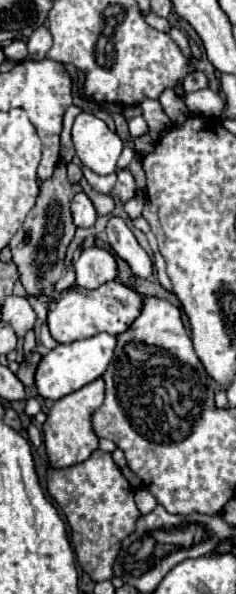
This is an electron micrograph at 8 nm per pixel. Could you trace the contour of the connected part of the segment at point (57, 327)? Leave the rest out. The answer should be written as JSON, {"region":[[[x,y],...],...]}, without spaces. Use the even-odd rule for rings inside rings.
{"region":[[[108,281],[92,291],[82,287],[70,287],[56,295],[56,299],[52,299],[48,307],[48,329],[58,343],[74,343],[78,339],[86,339],[102,331],[110,335],[120,335],[140,315],[142,305],[144,297],[122,285],[120,281]]]}

